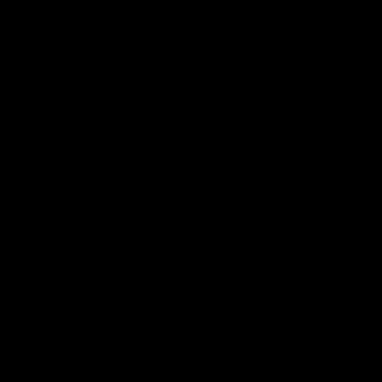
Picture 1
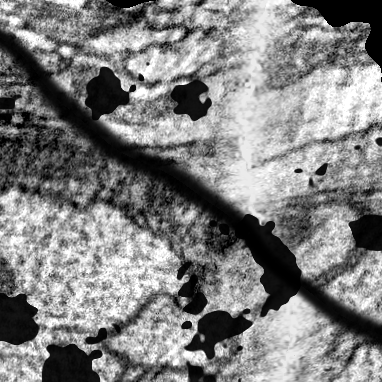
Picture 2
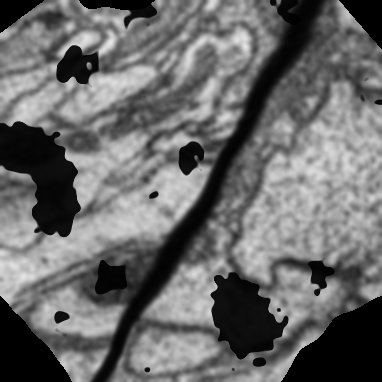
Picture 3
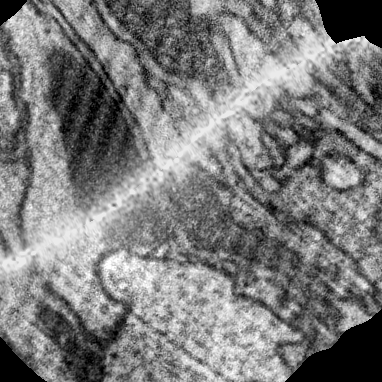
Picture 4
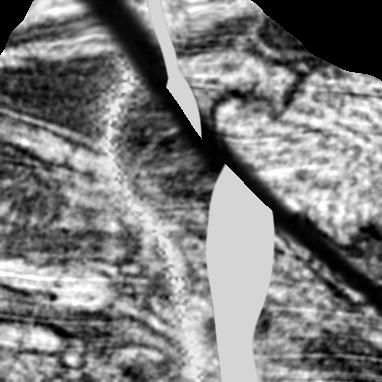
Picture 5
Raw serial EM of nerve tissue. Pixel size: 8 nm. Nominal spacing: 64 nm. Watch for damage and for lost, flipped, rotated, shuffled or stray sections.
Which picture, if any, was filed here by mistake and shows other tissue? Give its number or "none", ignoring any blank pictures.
none

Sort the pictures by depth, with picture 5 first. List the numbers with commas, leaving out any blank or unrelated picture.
5, 4, 3, 2

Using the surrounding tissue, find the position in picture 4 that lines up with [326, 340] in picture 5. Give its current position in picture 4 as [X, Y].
[377, 218]

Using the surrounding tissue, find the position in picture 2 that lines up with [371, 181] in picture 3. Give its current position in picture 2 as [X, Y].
[46, 285]

